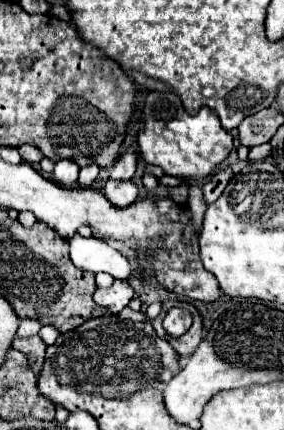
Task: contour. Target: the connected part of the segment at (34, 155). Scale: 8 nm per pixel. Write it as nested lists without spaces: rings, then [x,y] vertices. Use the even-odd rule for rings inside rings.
[[[21,145],[19,147],[19,155],[23,157],[23,161],[27,161],[31,165],[35,165],[35,163],[39,163],[43,159],[43,153],[33,145]]]

